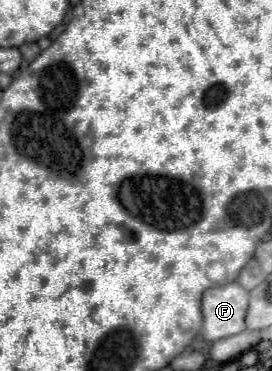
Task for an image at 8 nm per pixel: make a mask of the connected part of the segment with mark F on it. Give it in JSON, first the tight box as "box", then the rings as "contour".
{"box":[201,282,249,342],"contour":[[[237,282],[205,290],[201,300],[201,312],[203,312],[201,336],[207,342],[217,342],[221,338],[243,332],[247,302],[249,302],[249,292],[241,288]]]}

